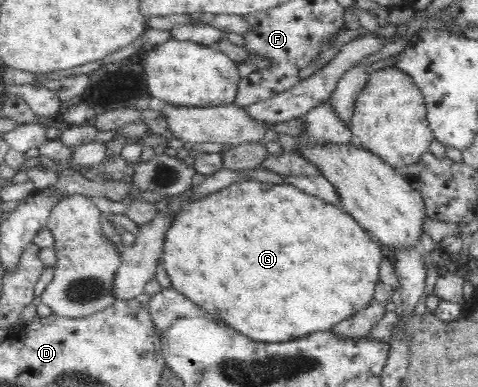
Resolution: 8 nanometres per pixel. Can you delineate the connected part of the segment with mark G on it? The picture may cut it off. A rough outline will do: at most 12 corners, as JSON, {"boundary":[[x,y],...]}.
{"boundary":[[240,180],[181,206],[171,286],[253,340],[375,299],[339,205]]}

